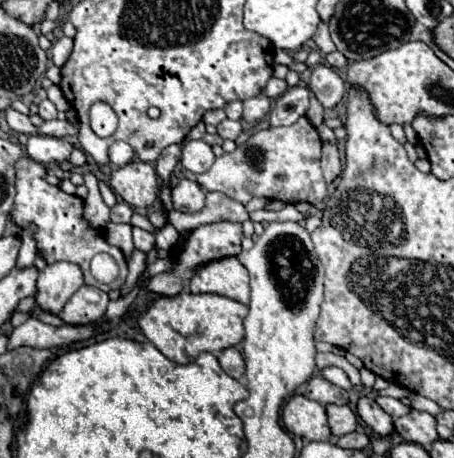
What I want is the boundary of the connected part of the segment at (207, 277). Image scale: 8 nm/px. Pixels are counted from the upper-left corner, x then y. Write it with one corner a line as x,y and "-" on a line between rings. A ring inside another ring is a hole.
219,258
205,264
191,278
189,290
193,294
213,292
237,300
241,304
249,304
249,274
237,258

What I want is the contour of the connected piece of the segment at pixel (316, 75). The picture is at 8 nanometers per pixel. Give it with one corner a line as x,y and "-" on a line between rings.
317,64
311,70
309,88
317,96
317,100
323,104
323,108
335,108
345,94
345,82
335,70
331,70
325,64

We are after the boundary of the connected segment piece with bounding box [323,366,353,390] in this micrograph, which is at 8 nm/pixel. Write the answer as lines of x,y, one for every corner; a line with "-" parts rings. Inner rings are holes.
335,366
325,368
325,370
323,370
323,376
325,376
329,382
333,382
335,386
343,388
343,390
351,390
351,388
353,388
353,384
349,382
347,374
345,374
341,368
335,368

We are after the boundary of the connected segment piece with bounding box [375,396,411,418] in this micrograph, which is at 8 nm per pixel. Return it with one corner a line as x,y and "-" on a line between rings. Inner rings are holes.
377,396
375,402
377,402
389,416
393,416
393,418
399,418
399,416
411,412
411,408
409,408
407,404
403,404
401,400
397,400
397,398
383,398
383,396

